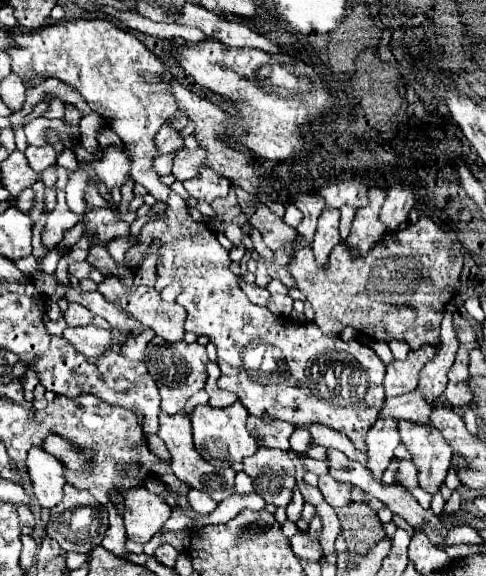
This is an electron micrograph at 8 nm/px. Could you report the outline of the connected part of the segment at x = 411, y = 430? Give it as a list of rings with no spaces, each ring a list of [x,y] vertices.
[[[402,419],[398,421],[402,443],[408,445],[410,455],[414,459],[414,465],[418,467],[418,479],[430,495],[436,493],[436,489],[444,483],[450,459],[452,459],[452,447],[442,437],[442,431],[430,425],[412,423]]]

